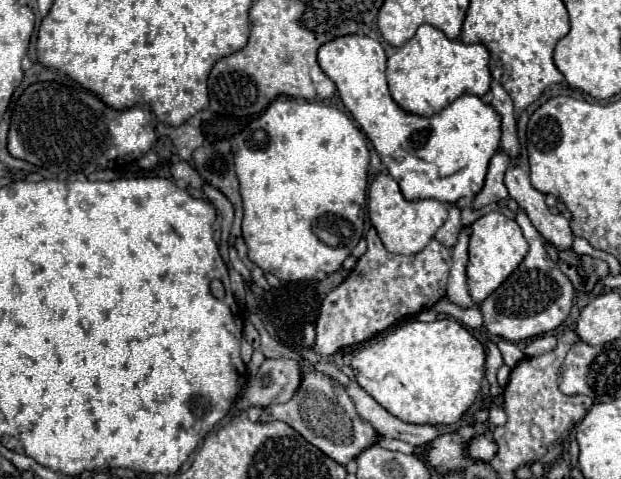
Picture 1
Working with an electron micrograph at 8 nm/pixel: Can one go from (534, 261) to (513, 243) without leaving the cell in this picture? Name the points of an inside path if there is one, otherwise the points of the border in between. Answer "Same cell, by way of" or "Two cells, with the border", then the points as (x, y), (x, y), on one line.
Two cells, with the border (490, 295), (519, 267), (519, 264), (523, 262), (528, 254), (529, 243), (525, 240), (521, 227), (517, 224), (516, 220)

